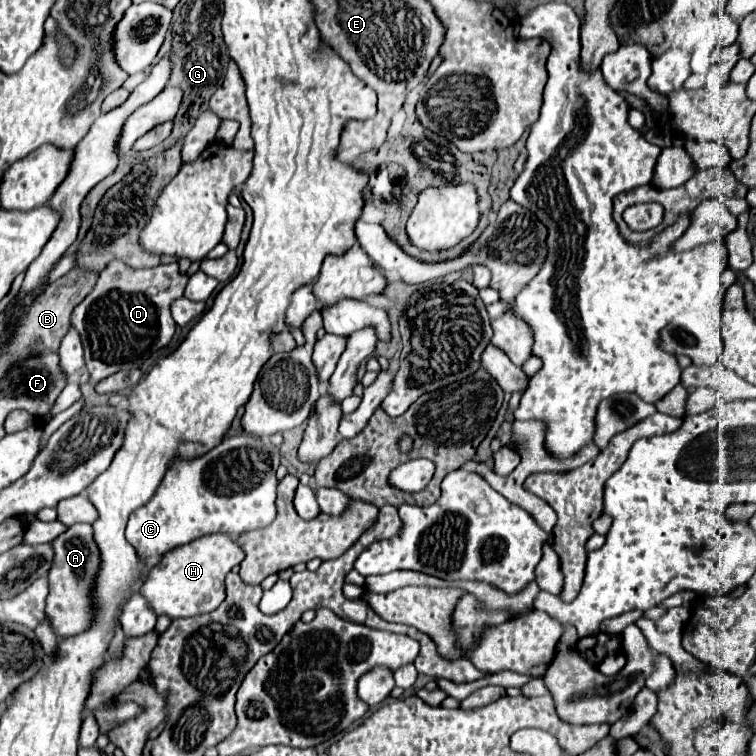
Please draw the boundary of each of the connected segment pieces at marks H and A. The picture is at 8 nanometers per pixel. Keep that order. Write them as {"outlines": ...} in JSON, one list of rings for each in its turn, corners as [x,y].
{"outlines":[[[[209,534],[163,554],[159,564],[147,572],[139,592],[157,616],[165,614],[171,620],[177,620],[209,614],[225,600],[225,574],[229,574],[241,560],[243,554],[235,544],[235,538],[225,534]]],[[[73,524],[63,534],[59,534],[53,544],[53,564],[49,570],[49,596],[45,614],[51,620],[55,634],[61,638],[75,636],[83,632],[91,624],[91,598],[89,590],[93,584],[93,576],[97,574],[99,552],[93,544],[93,528],[91,524]]]]}

